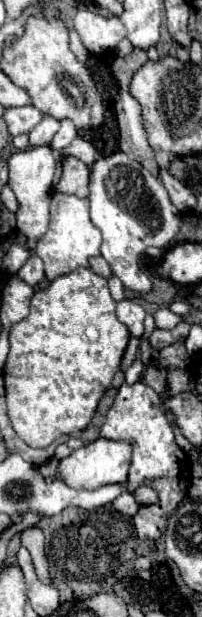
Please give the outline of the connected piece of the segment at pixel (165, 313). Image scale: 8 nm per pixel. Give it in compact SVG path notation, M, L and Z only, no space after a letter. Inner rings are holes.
M161 307L154 314L154 320L157 328L170 330L181 321L181 317L173 313L168 307Z

